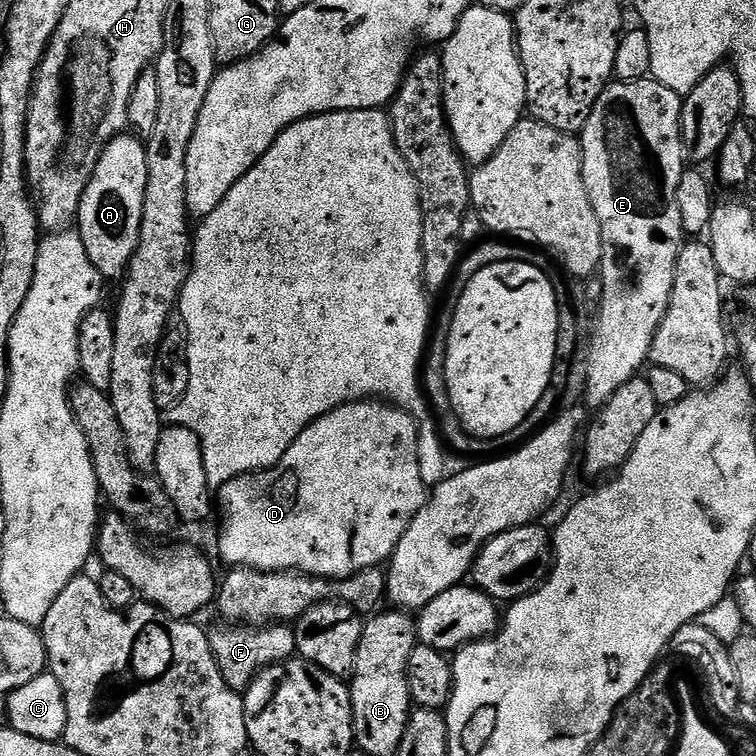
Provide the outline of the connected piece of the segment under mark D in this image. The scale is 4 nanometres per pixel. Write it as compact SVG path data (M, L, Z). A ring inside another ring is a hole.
M358 400L355 404L343 404L330 410L322 418L318 418L282 454L282 458L272 468L261 472L242 474L230 482L226 482L218 490L218 516L220 512L220 556L228 566L237 568L253 568L259 572L303 572L306 576L323 576L326 580L344 580L367 568L378 568L387 565L392 559L398 542L402 542L402 534L410 526L410 522L422 510L426 499L426 486L422 482L422 474L418 466L418 442L420 431L416 428L416 420L408 412L403 412L395 404L383 400Z

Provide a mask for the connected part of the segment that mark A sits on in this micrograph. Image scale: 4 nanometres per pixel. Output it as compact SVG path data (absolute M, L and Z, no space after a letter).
M132 134L115 136L102 150L102 158L98 158L98 166L94 166L94 174L82 194L78 231L82 238L82 246L86 246L86 254L90 262L99 270L105 281L119 281L128 271L128 263L132 260L134 250L138 246L138 238L142 230L142 202L146 198L146 144L143 139Z

